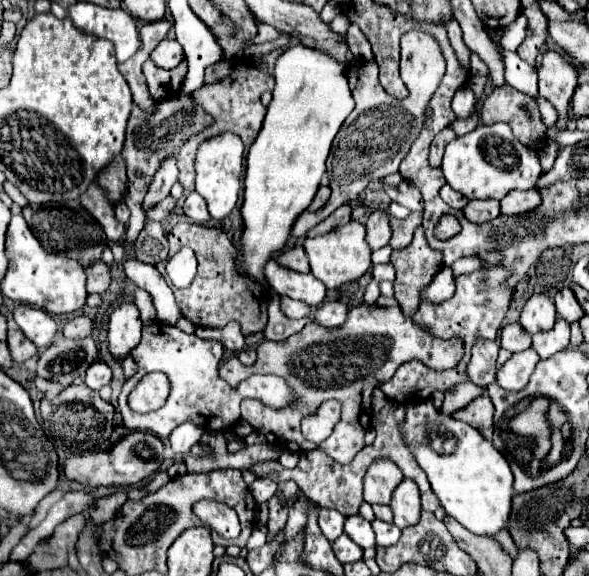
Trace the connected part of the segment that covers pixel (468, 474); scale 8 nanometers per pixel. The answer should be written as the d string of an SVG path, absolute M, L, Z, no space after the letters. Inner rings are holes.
M431 400L407 406L403 434L409 450L425 470L441 506L477 536L495 536L505 530L513 500L513 472L505 456L481 432L449 416L441 416ZM443 430L443 440L441 440Z

